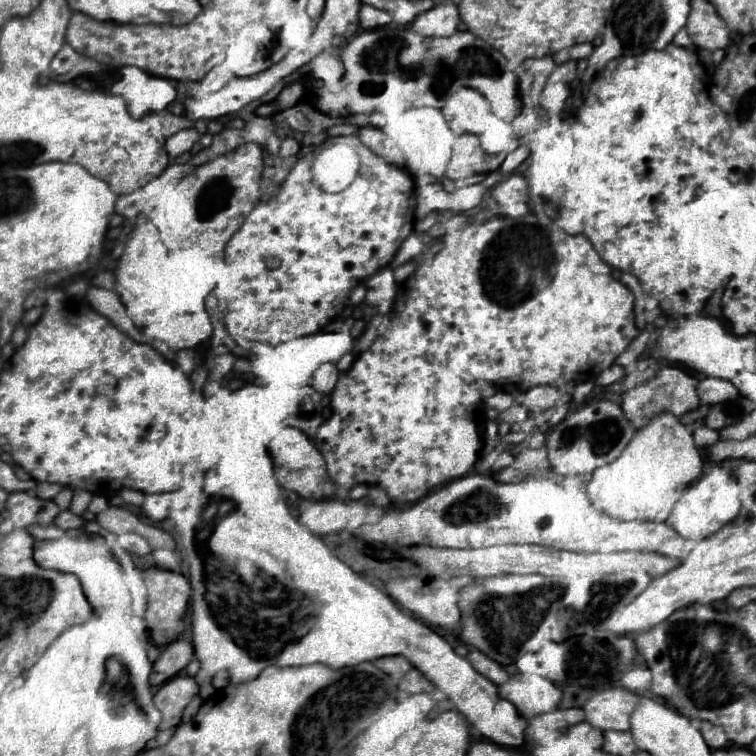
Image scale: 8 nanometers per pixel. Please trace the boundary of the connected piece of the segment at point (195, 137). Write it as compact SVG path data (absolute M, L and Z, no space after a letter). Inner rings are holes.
M188 128L188 130L180 130L176 134L172 134L168 140L166 140L166 152L170 156L170 160L178 160L182 154L190 152L192 146L200 140L200 134L194 130L194 128Z

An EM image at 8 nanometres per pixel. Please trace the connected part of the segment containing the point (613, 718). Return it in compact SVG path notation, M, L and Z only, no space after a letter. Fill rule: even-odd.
M608 686L598 690L582 708L586 710L586 722L590 722L596 730L626 732L630 728L628 720L638 702L638 694L620 686Z

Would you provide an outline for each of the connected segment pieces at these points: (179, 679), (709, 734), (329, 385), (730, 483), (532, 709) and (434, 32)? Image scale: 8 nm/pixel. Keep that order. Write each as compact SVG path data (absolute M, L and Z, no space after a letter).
M178 674L178 676L170 678L168 682L164 682L154 696L154 704L164 716L160 730L180 724L182 712L194 696L198 696L198 684L192 676Z
M702 722L700 730L702 730L702 734L704 734L704 738L706 738L706 742L708 742L708 746L712 750L728 746L728 736L726 736L726 732L720 726L714 726L710 722Z
M322 364L316 372L314 372L314 378L312 378L312 386L314 390L318 390L320 394L324 396L330 396L332 390L336 388L338 384L338 378L340 378L340 372L334 364Z
M714 464L702 474L702 478L690 484L688 490L680 496L680 500L672 510L672 516L668 518L668 524L674 526L676 532L684 538L704 538L718 532L724 524L732 522L738 516L740 508L742 508L742 500L740 500L738 482L726 468Z
M516 662L502 668L510 680L508 686L500 688L500 694L504 694L504 698L508 698L520 710L520 714L524 714L524 718L532 720L534 716L556 710L562 704L564 692L554 682L538 674L520 674Z
M442 2L418 14L412 24L412 30L420 36L448 36L456 32L458 22L460 22L458 8L454 4Z

